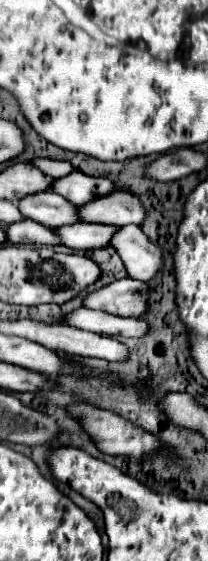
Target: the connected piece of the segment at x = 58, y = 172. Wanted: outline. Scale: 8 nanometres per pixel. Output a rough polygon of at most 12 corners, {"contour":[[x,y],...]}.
{"contour":[[32,160],[50,178],[64,178],[76,168],[64,160]]}

